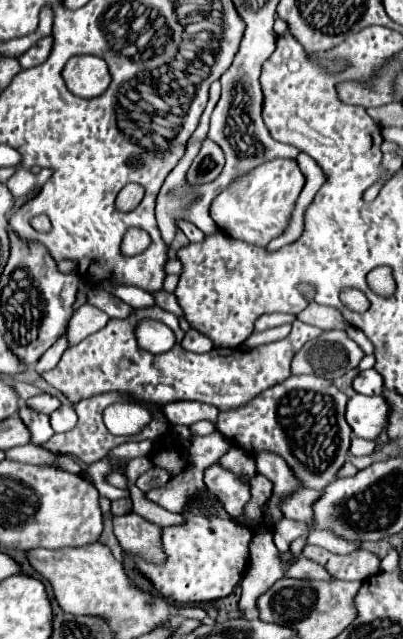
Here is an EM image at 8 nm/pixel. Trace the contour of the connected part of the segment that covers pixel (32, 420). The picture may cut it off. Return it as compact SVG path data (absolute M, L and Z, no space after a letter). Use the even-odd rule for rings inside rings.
M25 405L19 407L19 417L21 421L27 425L29 433L31 433L31 443L37 447L43 447L51 437L53 437L53 429L49 425L49 417L43 413L37 413Z

